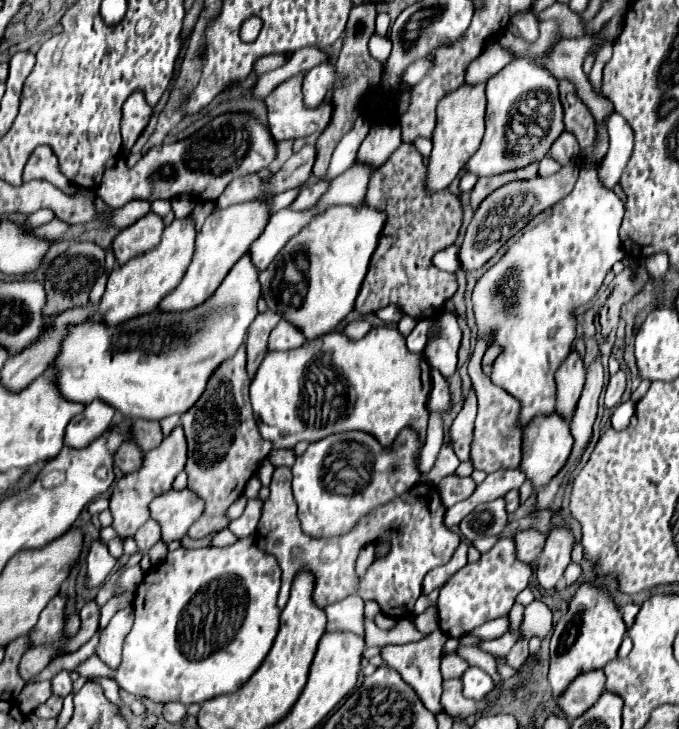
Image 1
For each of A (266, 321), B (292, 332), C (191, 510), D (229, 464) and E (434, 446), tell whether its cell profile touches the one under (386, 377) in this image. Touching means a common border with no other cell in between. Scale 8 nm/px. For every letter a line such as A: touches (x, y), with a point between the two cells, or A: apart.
A: touches (259, 364)
B: touches (287, 349)
C: apart
D: touches (255, 418)
E: touches (426, 430)

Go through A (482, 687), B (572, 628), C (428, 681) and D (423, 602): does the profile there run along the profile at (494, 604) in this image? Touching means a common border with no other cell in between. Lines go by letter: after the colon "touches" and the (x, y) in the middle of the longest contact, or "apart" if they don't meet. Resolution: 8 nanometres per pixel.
A: apart
B: apart
C: touches (444, 634)
D: touches (438, 597)

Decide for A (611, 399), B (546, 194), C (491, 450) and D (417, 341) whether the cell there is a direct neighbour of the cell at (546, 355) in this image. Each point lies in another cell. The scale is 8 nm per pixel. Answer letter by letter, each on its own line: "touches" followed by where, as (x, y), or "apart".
A: apart
B: touches (570, 191)
C: touches (513, 397)
D: apart

